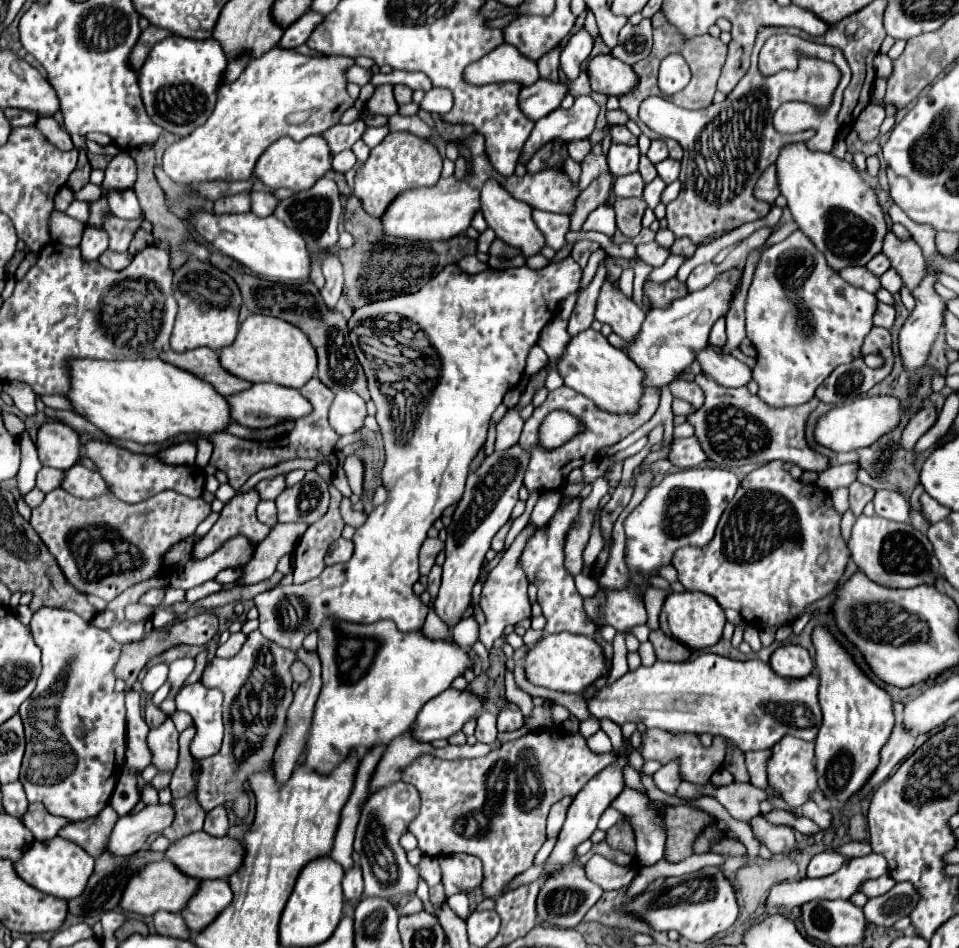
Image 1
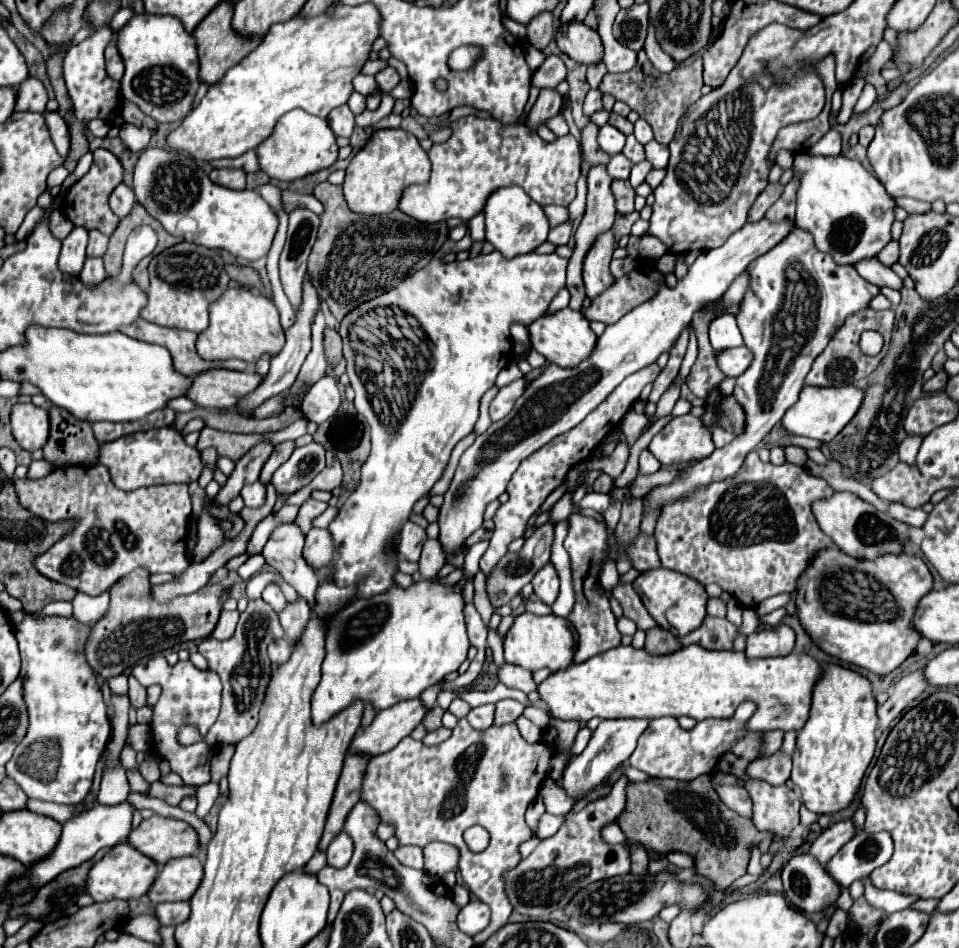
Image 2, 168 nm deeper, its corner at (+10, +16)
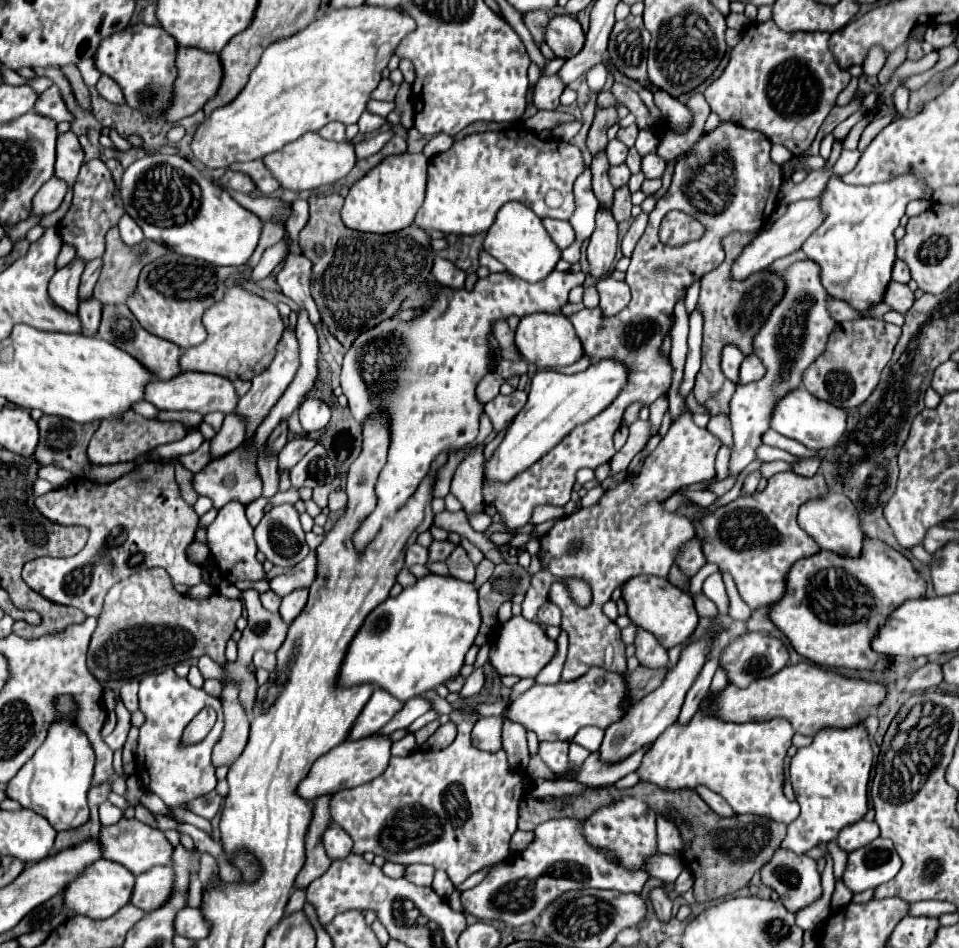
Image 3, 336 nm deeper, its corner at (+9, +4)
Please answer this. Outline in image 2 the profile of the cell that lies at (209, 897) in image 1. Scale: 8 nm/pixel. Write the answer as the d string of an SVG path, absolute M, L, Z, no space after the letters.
M197 856L173 858L163 864L163 872L159 870L147 896L153 904L191 900L195 888L199 888L201 876L203 866Z

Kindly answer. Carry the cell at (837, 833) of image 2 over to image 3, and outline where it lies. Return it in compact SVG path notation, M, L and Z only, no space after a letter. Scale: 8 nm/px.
M860 820L860 822L844 828L844 830L838 834L836 842L838 842L838 846L840 846L844 852L854 852L854 850L858 850L860 846L870 844L870 842L876 840L878 836L880 836L880 830L878 830L878 826L876 826L874 822L864 822L864 820Z

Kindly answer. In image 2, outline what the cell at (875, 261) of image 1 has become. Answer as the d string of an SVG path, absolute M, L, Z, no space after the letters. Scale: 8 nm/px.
M891 240L887 244L887 248L883 248L883 252L879 252L877 260L881 260L887 266L893 266L899 260L899 244L897 244L897 240Z

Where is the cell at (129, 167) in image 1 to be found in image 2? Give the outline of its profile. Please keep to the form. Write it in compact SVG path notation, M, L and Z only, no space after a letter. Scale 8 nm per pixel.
M97 148L93 152L93 164L91 164L89 172L83 178L79 178L65 194L65 198L61 202L61 212L75 226L83 226L85 230L99 230L105 236L111 236L111 232L117 228L119 218L109 208L109 196L121 184L121 180L123 180L123 168L121 168L121 162L117 160L117 156L105 148Z

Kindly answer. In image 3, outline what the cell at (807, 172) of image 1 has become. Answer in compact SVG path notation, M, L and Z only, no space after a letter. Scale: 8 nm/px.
M910 174L870 186L848 186L840 176L832 176L818 200L826 218L804 242L802 252L820 264L824 286L838 290L830 292L834 298L846 300L868 316L868 306L882 300L890 282L896 260L894 230L904 216L906 204L910 200L930 200L930 196L926 194L924 184Z

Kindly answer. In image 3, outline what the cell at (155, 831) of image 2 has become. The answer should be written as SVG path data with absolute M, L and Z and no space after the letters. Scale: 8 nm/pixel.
M122 818L118 824L104 826L98 836L100 836L100 844L102 844L102 856L126 866L134 876L138 876L140 872L148 872L148 868L154 868L154 866L172 864L174 846L168 842L164 832L158 828L152 828L148 824L142 824L134 818L132 820Z

